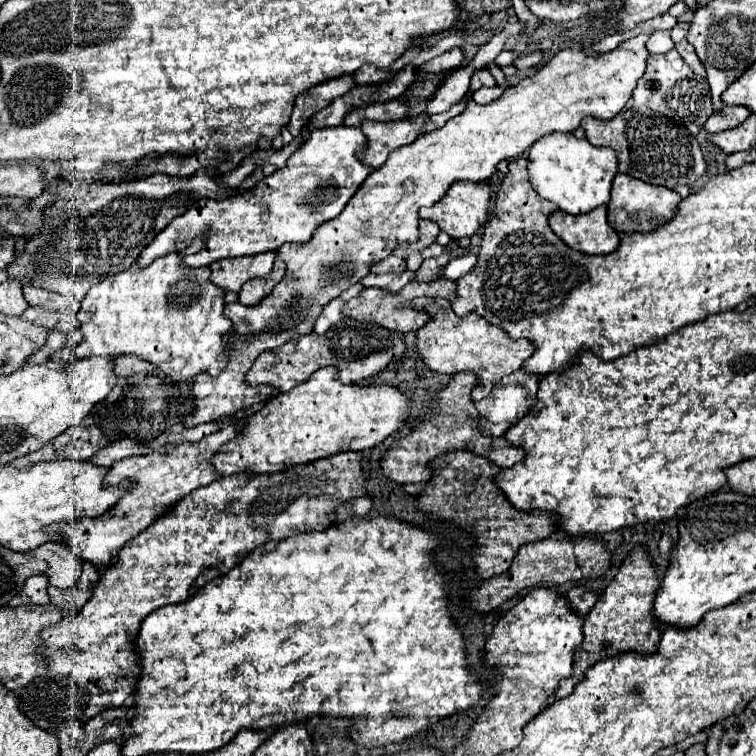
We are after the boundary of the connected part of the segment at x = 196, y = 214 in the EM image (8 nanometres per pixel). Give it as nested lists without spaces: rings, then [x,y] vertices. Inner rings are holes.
[[[338,125],[314,129],[312,137],[288,159],[286,167],[258,183],[256,191],[250,189],[224,201],[200,199],[190,207],[190,211],[172,219],[172,223],[142,251],[138,261],[142,265],[150,265],[154,259],[168,253],[182,253],[190,241],[200,235],[206,235],[206,247],[196,255],[184,257],[184,265],[188,267],[202,267],[220,259],[276,251],[284,243],[308,243],[322,223],[340,215],[362,181],[374,171],[358,159],[366,147],[368,141],[360,127]]]

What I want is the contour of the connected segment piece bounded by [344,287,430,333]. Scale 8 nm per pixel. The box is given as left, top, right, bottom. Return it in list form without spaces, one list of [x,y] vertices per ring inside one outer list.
[[[378,287],[364,289],[358,297],[344,305],[344,313],[364,323],[378,323],[402,333],[418,331],[430,317],[424,311],[408,305],[400,293],[390,293]]]

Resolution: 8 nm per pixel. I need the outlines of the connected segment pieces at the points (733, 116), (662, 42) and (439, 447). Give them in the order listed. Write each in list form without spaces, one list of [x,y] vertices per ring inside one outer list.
[[[724,105],[718,113],[714,113],[704,129],[708,129],[710,133],[720,133],[720,131],[728,131],[732,127],[738,127],[746,117],[750,115],[748,107],[734,107],[734,105]]]
[[[658,31],[652,33],[652,37],[646,43],[650,53],[666,53],[670,49],[674,49],[674,41],[670,39],[670,31]]]
[[[470,371],[456,373],[452,377],[452,381],[444,387],[444,391],[436,397],[436,403],[432,405],[432,411],[424,417],[424,421],[416,423],[412,433],[400,439],[398,443],[394,443],[394,447],[390,447],[390,451],[382,459],[382,469],[386,477],[390,477],[396,483],[422,483],[422,481],[426,483],[432,477],[430,461],[454,449],[470,449],[478,455],[488,457],[492,463],[500,465],[502,469],[508,469],[526,457],[524,449],[510,445],[504,435],[492,437],[480,433],[480,425],[478,425],[480,415],[474,407],[474,401],[470,399],[470,393],[476,385],[478,385],[478,377],[474,377]]]

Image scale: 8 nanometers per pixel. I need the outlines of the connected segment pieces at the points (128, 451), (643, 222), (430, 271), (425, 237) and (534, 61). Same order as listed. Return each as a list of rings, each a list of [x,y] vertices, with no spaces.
[[[120,439],[120,441],[114,441],[110,447],[102,449],[100,453],[96,453],[94,457],[90,457],[90,463],[110,467],[112,463],[116,463],[116,461],[120,461],[120,459],[124,459],[124,457],[150,453],[152,449],[154,449],[152,445],[142,445],[142,443],[136,443],[136,441],[132,441],[132,439]]]
[[[618,173],[612,183],[612,197],[608,203],[608,223],[614,227],[618,233],[650,233],[652,229],[652,219],[654,219],[654,229],[658,225],[668,223],[676,213],[682,197],[668,187],[660,185],[650,185],[640,179],[634,179],[630,175]]]
[[[454,249],[454,251],[450,251],[450,253],[442,253],[440,257],[436,257],[436,259],[426,259],[424,263],[422,263],[422,267],[418,269],[418,273],[416,273],[416,281],[432,281],[432,279],[436,279],[438,275],[442,275],[442,269],[454,259],[454,257],[460,257],[460,255],[466,255],[466,249]]]
[[[422,219],[422,221],[420,221],[420,239],[418,239],[418,243],[414,243],[414,249],[416,249],[416,251],[426,249],[428,245],[432,245],[432,243],[436,241],[438,233],[440,233],[440,227],[438,227],[434,221]]]
[[[537,51],[537,52],[528,54],[526,56],[517,58],[516,61],[514,61],[514,65],[518,67],[518,70],[528,70],[533,67],[536,67],[541,60],[542,60],[542,52]]]

